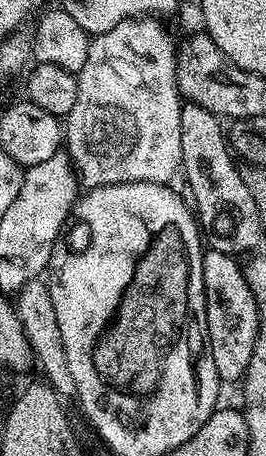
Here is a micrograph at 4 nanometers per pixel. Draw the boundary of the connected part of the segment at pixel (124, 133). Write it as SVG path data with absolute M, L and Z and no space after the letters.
M155 17L129 18L90 40L86 60L77 73L75 103L63 119L65 151L84 188L123 182L166 184L180 170L182 128L179 115L183 103L177 87L173 47L158 21Z

